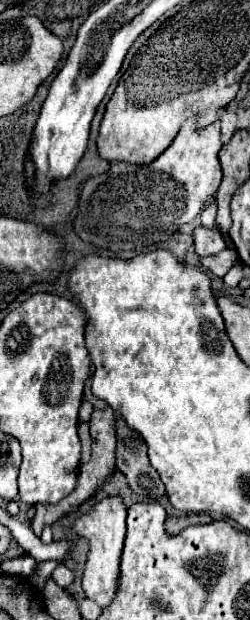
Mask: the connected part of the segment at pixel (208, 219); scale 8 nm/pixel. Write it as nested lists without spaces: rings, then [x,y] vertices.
[[[214,205],[206,207],[206,209],[200,213],[200,219],[202,219],[202,227],[206,227],[206,229],[214,229],[214,231],[220,231],[220,227],[216,225],[216,207],[214,207]]]

